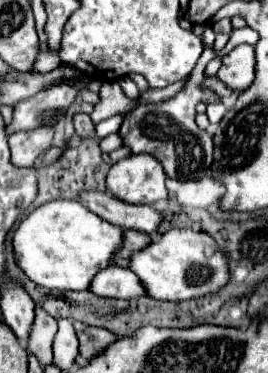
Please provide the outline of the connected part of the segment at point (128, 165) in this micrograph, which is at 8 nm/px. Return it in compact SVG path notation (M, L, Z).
M132 154L116 162L106 178L108 190L130 204L154 204L168 198L166 174L152 154Z

